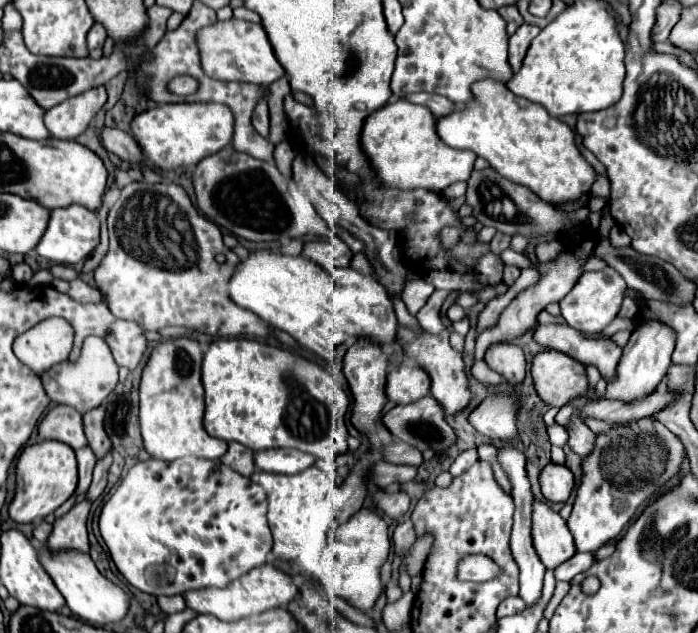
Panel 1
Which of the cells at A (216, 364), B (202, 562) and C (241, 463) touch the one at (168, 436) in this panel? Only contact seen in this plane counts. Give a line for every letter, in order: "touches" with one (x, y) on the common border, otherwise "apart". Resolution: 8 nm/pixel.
A: touches (211, 435)
B: touches (185, 456)
C: touches (225, 451)

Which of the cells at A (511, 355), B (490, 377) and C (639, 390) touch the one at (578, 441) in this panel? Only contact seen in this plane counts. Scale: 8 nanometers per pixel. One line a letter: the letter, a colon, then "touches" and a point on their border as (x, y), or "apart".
A: apart
B: apart
C: apart

